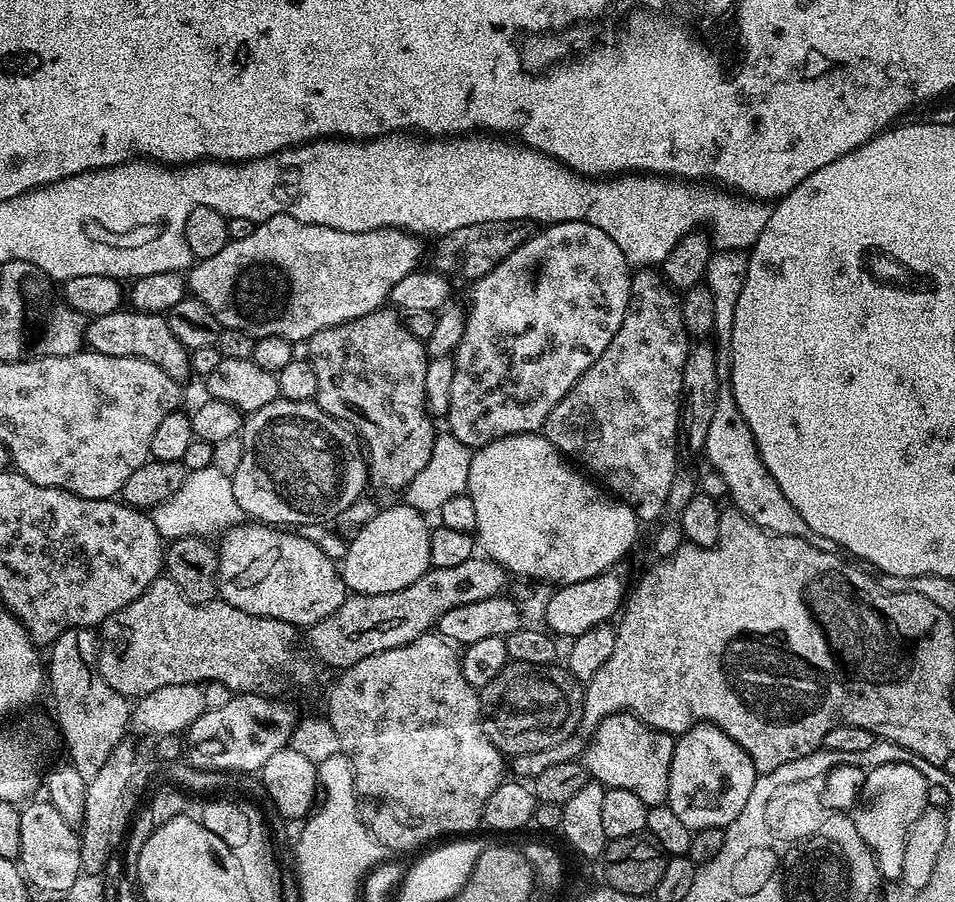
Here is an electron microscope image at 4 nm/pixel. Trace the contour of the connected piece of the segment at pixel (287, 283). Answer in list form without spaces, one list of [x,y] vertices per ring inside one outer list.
[[[278,214],[277,216],[272,216],[269,220],[259,221],[254,234],[250,234],[246,238],[229,240],[228,245],[219,254],[214,254],[214,258],[206,258],[199,261],[191,269],[187,282],[191,295],[206,306],[210,306],[210,310],[218,318],[221,328],[246,330],[246,334],[257,338],[261,336],[277,336],[293,342],[299,342],[299,340],[300,342],[307,342],[311,336],[318,334],[318,330],[326,330],[339,324],[345,324],[354,318],[362,318],[366,314],[376,311],[377,308],[385,307],[386,301],[391,297],[394,285],[402,282],[402,278],[406,278],[406,274],[417,271],[421,267],[420,255],[423,254],[424,248],[420,245],[420,242],[422,240],[419,235],[405,232],[403,228],[379,228],[369,232],[347,232],[346,230],[334,230],[330,226],[322,226],[321,224],[298,222],[298,218],[290,218],[286,214]]]

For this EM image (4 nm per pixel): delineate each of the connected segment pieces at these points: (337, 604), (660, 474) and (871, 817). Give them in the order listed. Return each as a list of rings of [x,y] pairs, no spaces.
[[[241,522],[225,531],[222,538],[224,541],[218,544],[218,596],[225,604],[246,610],[246,614],[274,618],[293,626],[311,626],[338,611],[346,599],[341,569],[314,542],[300,536],[299,531],[259,522]]]
[[[656,270],[637,272],[640,273],[632,276],[632,296],[628,300],[628,313],[624,316],[618,334],[614,334],[610,346],[606,346],[594,366],[586,369],[578,378],[578,382],[574,382],[571,390],[561,398],[558,406],[550,410],[542,435],[581,469],[589,468],[584,470],[591,473],[613,497],[630,505],[637,521],[656,522],[665,515],[667,495],[678,471],[676,452],[678,453],[684,391],[680,372],[684,369],[688,357],[690,337],[684,328],[680,300],[668,281]]]
[[[887,763],[869,769],[859,790],[860,803],[854,812],[854,823],[861,840],[876,846],[882,870],[894,874],[902,864],[904,846],[910,828],[919,820],[928,802],[930,782],[909,763]]]

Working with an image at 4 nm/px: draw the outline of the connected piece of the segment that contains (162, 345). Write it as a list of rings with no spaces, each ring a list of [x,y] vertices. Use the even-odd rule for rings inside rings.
[[[121,310],[97,316],[87,325],[86,344],[91,351],[98,354],[133,356],[146,362],[154,362],[154,366],[166,370],[170,378],[181,382],[187,381],[186,378],[189,379],[190,376],[189,349],[178,342],[178,338],[174,338],[174,330],[170,330],[167,319],[154,312]]]

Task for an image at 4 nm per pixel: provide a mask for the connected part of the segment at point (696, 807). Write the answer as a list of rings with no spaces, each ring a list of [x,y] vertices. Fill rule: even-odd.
[[[703,722],[681,732],[675,737],[674,758],[670,766],[668,783],[668,808],[685,826],[697,828],[722,828],[738,818],[750,790],[754,790],[757,778],[756,767],[744,753],[738,742],[731,740],[714,724]]]

